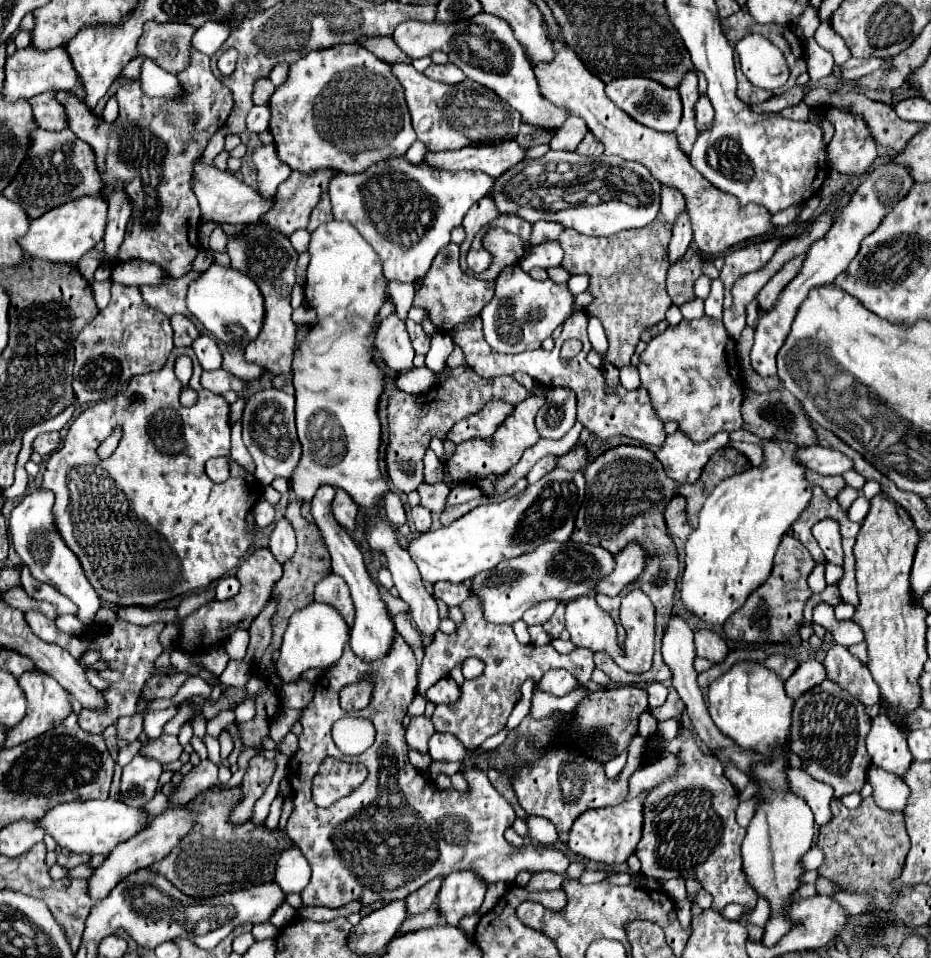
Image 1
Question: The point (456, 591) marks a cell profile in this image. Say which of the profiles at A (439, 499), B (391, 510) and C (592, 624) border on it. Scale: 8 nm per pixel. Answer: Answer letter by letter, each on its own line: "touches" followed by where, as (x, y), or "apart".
A: apart
B: apart
C: apart

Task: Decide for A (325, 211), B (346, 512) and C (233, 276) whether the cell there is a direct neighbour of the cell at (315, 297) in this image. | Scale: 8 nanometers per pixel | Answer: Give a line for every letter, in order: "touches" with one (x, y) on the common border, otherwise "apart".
A: touches (320, 225)
B: touches (352, 500)
C: apart

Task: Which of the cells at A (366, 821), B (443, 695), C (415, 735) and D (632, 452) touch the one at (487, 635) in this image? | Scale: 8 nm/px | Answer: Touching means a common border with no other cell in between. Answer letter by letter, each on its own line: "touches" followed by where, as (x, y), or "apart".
A: touches (416, 679)
B: touches (453, 702)
C: touches (432, 724)
D: touches (593, 661)

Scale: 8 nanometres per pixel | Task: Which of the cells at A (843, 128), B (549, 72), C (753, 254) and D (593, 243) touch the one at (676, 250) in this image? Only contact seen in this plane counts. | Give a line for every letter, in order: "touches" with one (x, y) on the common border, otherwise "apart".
A: apart
B: touches (690, 223)
C: apart
D: touches (667, 246)

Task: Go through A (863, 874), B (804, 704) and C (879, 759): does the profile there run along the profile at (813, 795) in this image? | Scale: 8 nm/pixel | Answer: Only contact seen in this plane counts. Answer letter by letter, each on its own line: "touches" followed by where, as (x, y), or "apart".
A: touches (831, 813)
B: touches (818, 780)
C: apart

